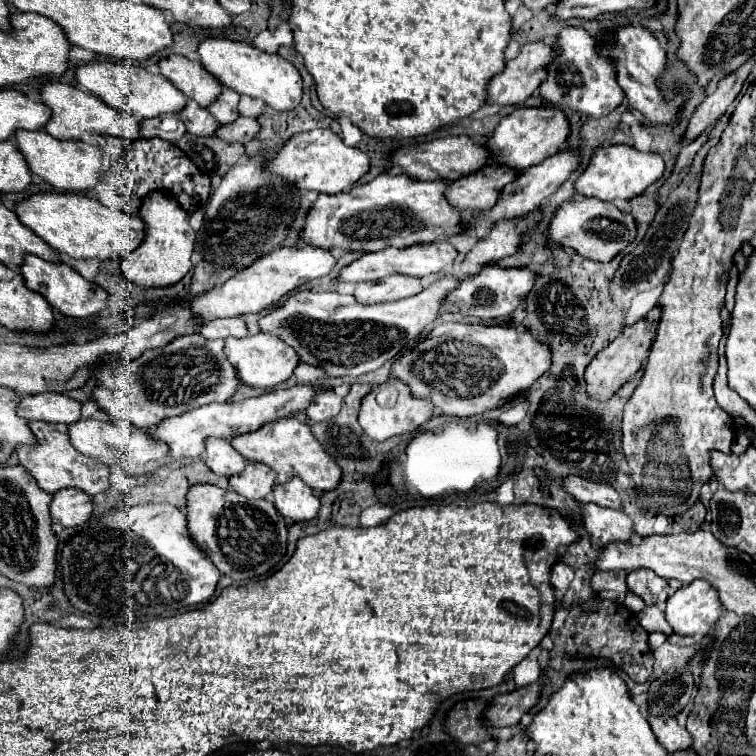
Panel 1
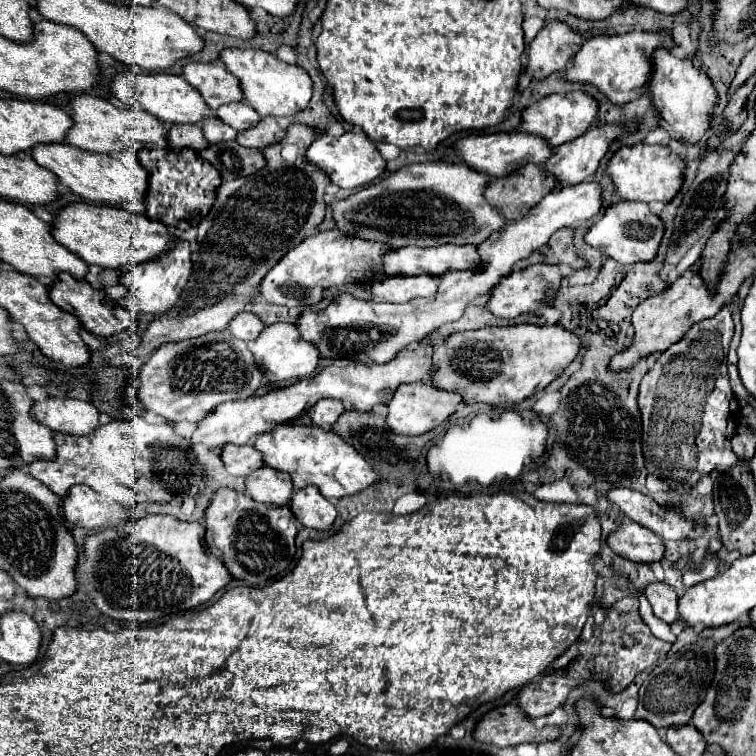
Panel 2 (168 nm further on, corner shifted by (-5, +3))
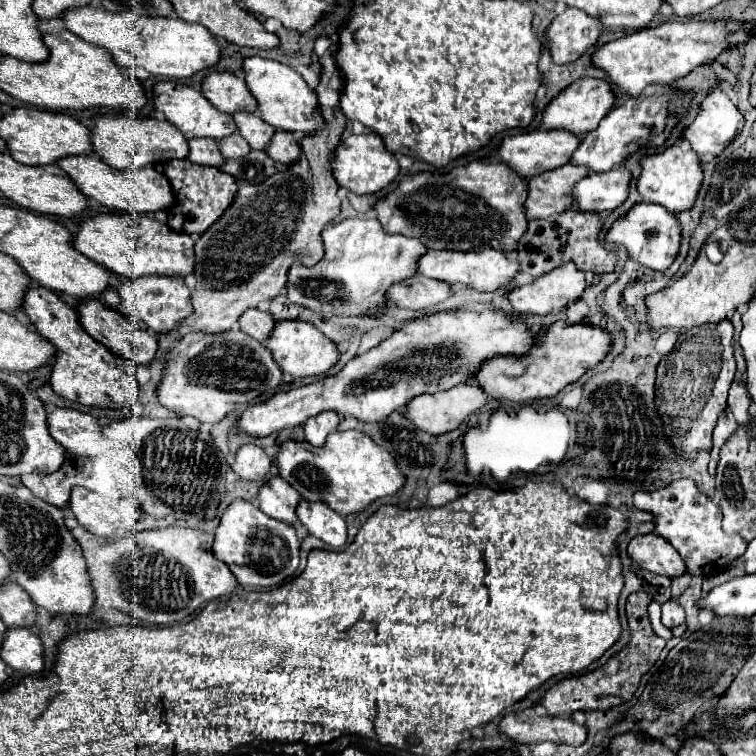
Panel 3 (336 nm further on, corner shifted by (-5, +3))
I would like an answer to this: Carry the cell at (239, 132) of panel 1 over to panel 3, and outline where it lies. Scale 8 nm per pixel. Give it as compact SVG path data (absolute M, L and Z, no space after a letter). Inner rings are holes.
M277 131L271 139L271 145L267 149L267 155L275 161L281 161L285 165L293 165L301 157L301 145L297 141L297 135Z

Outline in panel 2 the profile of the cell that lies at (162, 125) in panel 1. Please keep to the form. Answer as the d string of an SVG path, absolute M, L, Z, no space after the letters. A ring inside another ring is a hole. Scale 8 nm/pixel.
M173 125L167 131L167 143L173 145L173 149L183 149L183 147L191 147L195 151L205 149L209 143L203 137L201 127L197 125Z

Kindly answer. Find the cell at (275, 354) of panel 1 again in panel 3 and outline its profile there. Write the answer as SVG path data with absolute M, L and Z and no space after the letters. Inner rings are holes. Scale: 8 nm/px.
M301 319L277 321L271 337L265 341L265 347L273 353L273 359L281 367L281 371L291 375L293 379L325 375L339 361L337 345L331 339L327 339L315 325Z

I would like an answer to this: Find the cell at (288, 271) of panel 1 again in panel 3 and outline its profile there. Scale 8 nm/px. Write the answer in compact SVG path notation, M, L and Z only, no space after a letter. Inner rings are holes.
M349 217L333 223L323 231L325 257L313 265L293 265L287 281L287 297L311 311L337 317L377 317L391 303L385 297L387 289L417 273L417 261L427 253L427 247L405 235L389 235L377 219Z

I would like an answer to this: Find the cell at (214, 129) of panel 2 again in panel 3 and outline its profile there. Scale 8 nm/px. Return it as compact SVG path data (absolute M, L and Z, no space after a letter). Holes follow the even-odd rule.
M233 133L233 135L225 137L225 139L221 139L219 149L221 149L221 155L225 159L241 159L251 151L249 143L239 133Z

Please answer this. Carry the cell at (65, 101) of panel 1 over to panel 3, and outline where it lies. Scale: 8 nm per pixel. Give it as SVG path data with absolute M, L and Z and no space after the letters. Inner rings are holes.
M103 115L95 117L93 129L93 151L113 169L143 169L169 159L187 159L189 145L183 133L169 121L157 119L131 119L125 115Z

